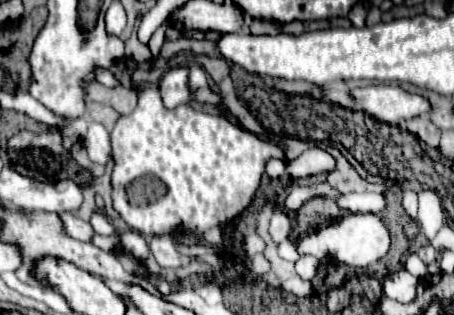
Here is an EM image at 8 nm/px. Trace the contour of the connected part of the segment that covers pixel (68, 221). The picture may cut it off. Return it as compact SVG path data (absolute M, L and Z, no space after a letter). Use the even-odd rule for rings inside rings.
M60 213L58 215L60 221L62 221L62 229L68 237L72 239L78 239L78 241L90 241L92 235L94 235L94 229L90 227L90 223L74 217L72 213Z

